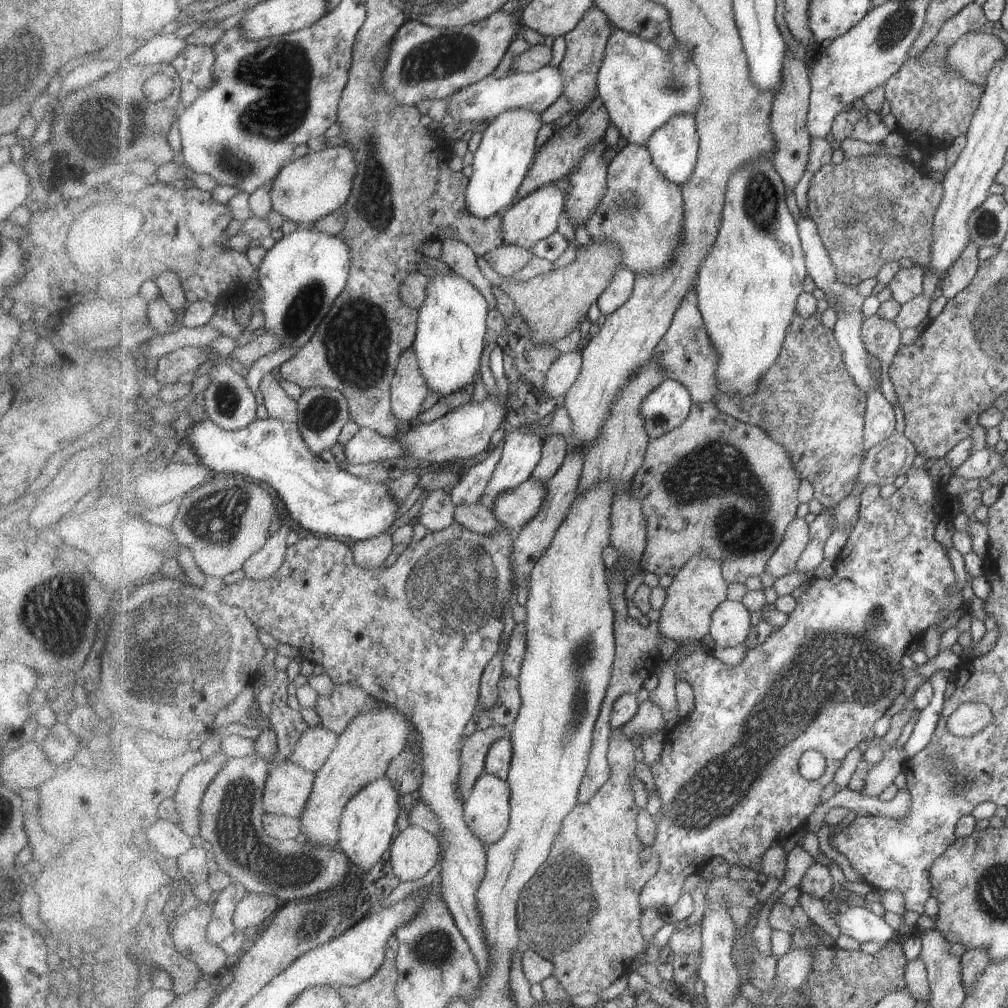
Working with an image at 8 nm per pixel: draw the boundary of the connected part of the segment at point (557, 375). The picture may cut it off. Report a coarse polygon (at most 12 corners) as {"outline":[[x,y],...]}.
{"outline":[[582,351],[568,352],[553,363],[545,390],[566,396],[582,371]]}

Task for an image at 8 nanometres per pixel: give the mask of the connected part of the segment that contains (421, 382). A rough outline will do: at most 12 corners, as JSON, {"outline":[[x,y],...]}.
{"outline":[[413,347],[402,352],[392,385],[394,415],[417,422],[429,396]]}

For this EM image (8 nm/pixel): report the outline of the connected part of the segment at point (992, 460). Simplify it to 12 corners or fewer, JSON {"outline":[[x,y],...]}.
{"outline":[[975,450],[952,475],[985,481],[1005,466],[1003,453]]}

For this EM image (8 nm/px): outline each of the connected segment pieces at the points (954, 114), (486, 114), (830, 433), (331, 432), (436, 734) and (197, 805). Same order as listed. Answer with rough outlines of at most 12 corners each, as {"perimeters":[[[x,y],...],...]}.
{"perimeters":[[[982,6],[945,22],[921,56],[884,84],[886,100],[925,152],[966,135],[985,90],[951,72],[970,32],[1007,38]],[[560,66],[487,78],[455,92],[449,114],[494,121],[545,112],[565,94]],[[797,312],[778,362],[723,412],[785,446],[829,509],[858,483],[867,392]],[[313,387],[299,398],[311,452],[331,450],[353,420],[345,394]],[[455,522],[390,567],[311,533],[225,604],[421,732],[437,883],[483,977],[465,728],[515,535]],[[219,754],[183,775],[175,800],[188,836],[200,835],[204,794],[229,759]]]}

